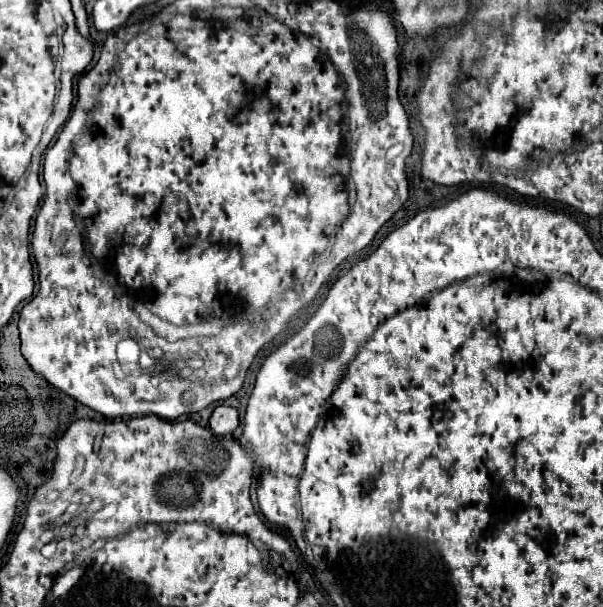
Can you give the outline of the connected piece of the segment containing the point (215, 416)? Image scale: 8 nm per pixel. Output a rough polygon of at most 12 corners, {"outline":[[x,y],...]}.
{"outline":[[217,406],[209,428],[217,436],[231,434],[239,426],[235,408]]}

